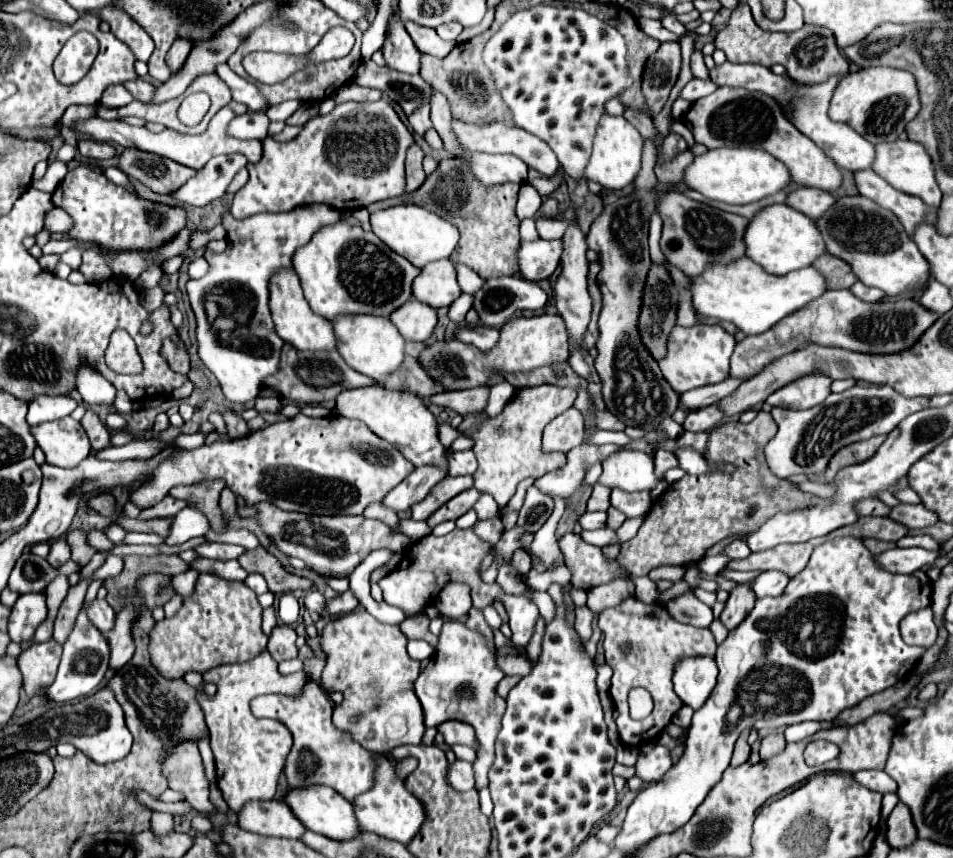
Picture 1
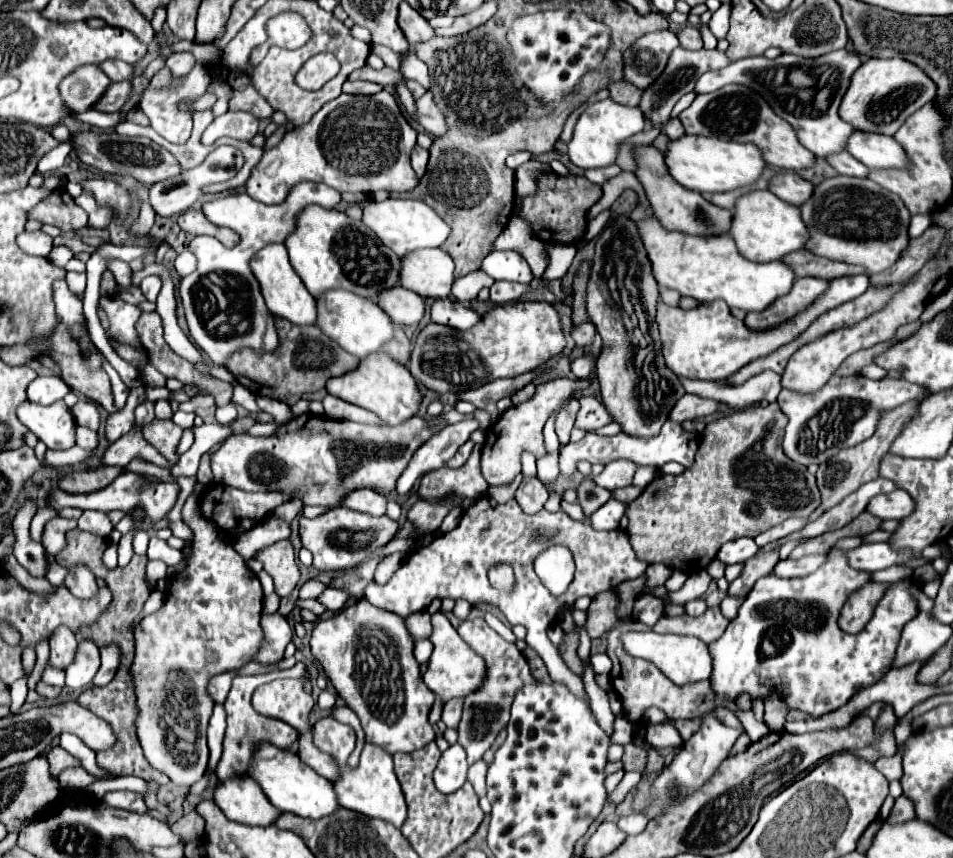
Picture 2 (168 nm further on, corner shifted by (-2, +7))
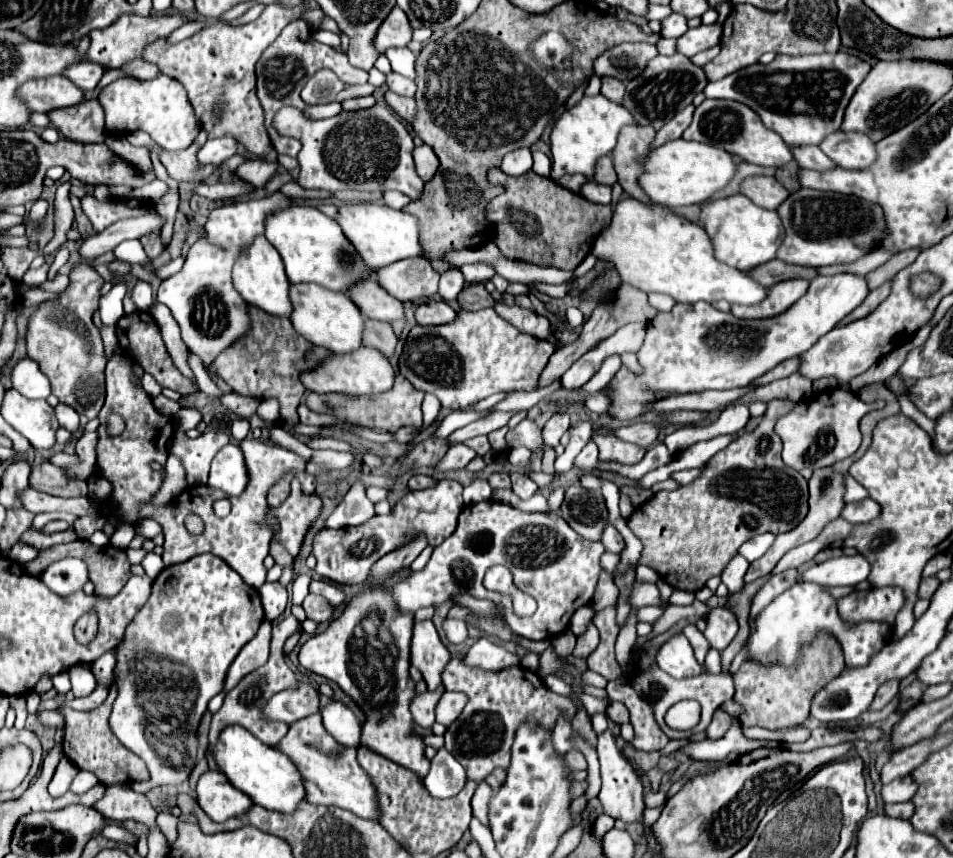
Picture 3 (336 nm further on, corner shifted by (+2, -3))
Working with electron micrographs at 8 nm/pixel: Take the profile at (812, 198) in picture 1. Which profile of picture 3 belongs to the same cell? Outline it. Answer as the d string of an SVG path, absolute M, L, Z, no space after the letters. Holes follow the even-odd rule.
M748 177L742 183L742 195L750 197L756 205L764 209L778 209L790 195L782 183L778 183L774 177Z

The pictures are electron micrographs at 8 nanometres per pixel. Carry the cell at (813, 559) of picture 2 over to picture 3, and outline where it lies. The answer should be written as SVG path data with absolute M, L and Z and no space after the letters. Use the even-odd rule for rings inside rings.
M842 555L828 559L824 563L812 565L806 569L800 577L802 581L816 581L830 587L842 587L842 585L858 585L866 581L870 575L870 563L862 555Z

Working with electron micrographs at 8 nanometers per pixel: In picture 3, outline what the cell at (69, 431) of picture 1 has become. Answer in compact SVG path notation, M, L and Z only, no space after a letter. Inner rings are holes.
M8 389L2 403L2 417L36 449L52 449L56 445L56 415L54 407L42 399L26 399L18 391Z

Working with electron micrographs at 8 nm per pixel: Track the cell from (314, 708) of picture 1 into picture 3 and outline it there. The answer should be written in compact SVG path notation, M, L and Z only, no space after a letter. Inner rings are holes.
M302 683L302 687L296 691L286 689L276 695L272 695L264 707L262 715L266 721L284 721L294 723L298 719L319 711L319 692L312 689L308 683Z

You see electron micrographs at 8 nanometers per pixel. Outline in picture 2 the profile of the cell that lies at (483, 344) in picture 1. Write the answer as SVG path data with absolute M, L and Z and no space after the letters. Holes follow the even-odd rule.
M452 297L436 299L430 307L430 315L434 323L448 325L454 329L470 329L480 321L480 315L472 307L466 307Z

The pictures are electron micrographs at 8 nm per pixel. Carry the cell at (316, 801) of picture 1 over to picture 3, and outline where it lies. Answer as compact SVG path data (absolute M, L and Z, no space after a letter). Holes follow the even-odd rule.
M226 727L220 735L220 741L214 747L214 757L218 757L218 765L222 773L230 779L230 783L244 791L256 805L290 815L298 809L298 805L306 799L304 779L298 767L278 749L266 747L260 739L250 735L244 727Z

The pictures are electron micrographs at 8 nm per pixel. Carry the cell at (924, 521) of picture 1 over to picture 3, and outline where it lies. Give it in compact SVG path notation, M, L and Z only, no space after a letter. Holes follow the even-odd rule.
M864 499L858 503L848 503L842 511L842 519L848 523L870 523L878 519L882 513L882 507L874 499Z

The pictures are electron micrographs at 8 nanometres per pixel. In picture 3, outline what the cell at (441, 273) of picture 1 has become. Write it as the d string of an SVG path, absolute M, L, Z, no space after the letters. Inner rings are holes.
M424 257L402 259L378 269L378 283L400 301L428 301L438 293L440 275Z

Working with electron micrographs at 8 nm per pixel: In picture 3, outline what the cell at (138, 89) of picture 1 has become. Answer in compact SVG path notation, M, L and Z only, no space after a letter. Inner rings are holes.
M76 63L74 67L64 71L64 75L68 79L74 79L74 83L78 83L78 87L82 87L86 91L94 89L100 83L102 73L104 73L104 67L98 67L94 63Z

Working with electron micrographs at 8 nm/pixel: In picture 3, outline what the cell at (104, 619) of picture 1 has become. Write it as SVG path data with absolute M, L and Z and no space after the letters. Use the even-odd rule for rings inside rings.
M68 557L58 563L52 563L46 571L42 571L40 579L48 589L66 597L76 591L82 591L84 583L88 581L88 567L82 559Z

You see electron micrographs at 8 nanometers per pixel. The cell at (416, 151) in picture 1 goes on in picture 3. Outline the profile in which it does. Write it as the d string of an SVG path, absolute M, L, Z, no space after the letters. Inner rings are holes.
M426 145L422 147L416 147L414 149L414 163L416 163L416 173L418 177L426 183L432 179L434 171L438 169L438 157L434 155L434 151Z

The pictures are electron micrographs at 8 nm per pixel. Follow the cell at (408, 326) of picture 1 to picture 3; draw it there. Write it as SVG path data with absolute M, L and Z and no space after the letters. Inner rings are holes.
M376 281L366 283L362 291L354 291L350 299L360 307L362 315L368 319L378 319L378 321L398 321L404 319L404 303L394 299L388 291L384 291Z

